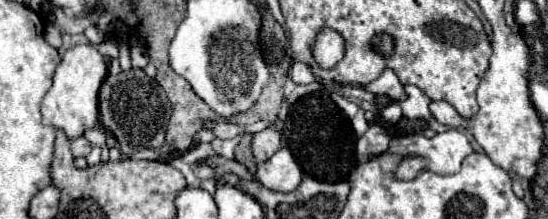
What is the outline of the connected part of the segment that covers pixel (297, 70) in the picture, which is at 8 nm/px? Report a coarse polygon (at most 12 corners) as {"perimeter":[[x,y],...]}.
{"perimeter":[[293,63],[293,83],[307,85],[319,81],[303,63]]}

